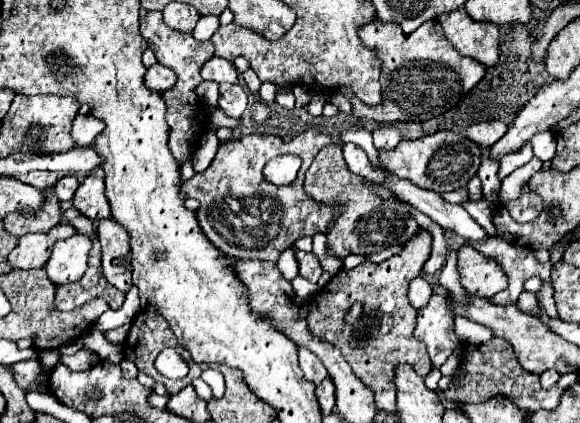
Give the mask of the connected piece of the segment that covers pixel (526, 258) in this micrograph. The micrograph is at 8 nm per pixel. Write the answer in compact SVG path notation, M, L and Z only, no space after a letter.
M499 236L487 238L485 242L471 242L471 244L479 252L483 252L485 256L499 262L501 268L505 270L507 278L509 278L507 290L503 290L501 294L495 294L493 298L489 298L489 302L515 304L517 296L523 292L525 280L531 276L539 276L543 282L551 282L553 264L551 262L545 262L545 264L539 262L535 258L535 254L527 248L517 248Z

